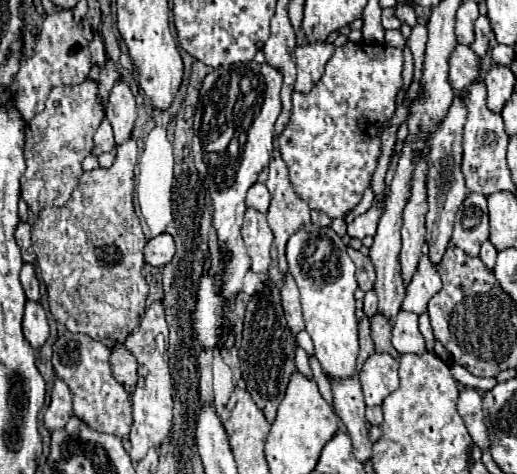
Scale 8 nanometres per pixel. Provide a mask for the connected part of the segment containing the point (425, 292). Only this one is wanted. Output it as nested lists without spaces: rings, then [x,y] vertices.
[[[422,256],[420,262],[418,262],[417,270],[406,288],[401,308],[405,311],[414,312],[417,315],[423,314],[427,310],[430,298],[440,288],[442,288],[442,282],[440,282],[436,266],[430,264],[428,256]]]

